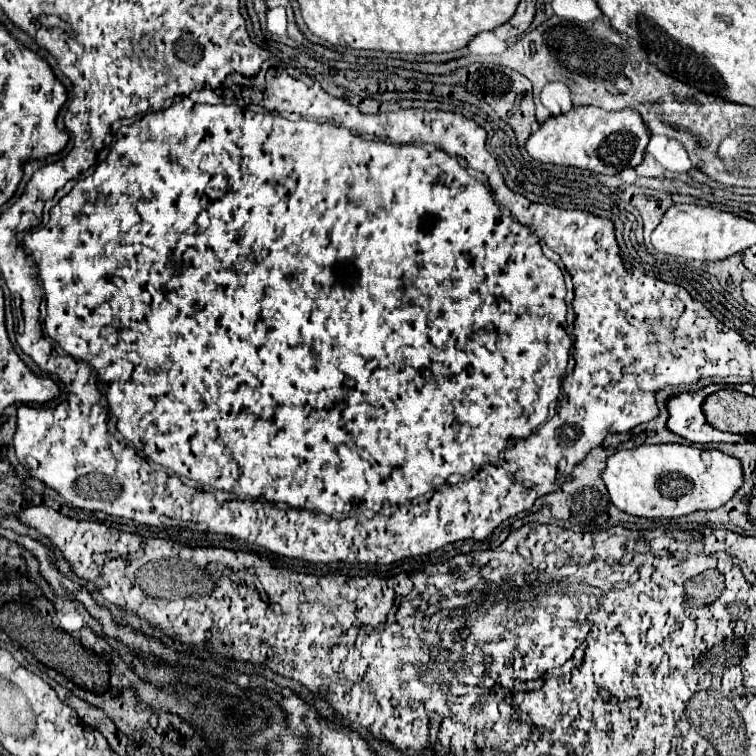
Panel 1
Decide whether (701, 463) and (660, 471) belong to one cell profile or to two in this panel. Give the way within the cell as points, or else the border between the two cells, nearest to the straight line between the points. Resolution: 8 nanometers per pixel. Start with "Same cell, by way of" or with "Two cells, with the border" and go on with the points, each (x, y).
Same cell, by way of (681, 465)

